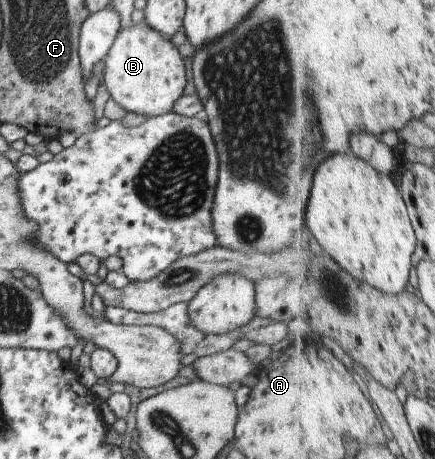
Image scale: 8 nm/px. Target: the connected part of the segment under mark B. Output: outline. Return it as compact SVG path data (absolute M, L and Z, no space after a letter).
M142 22L118 29L103 56L102 82L109 98L126 112L153 117L172 111L174 101L184 88L184 64L178 50L168 37Z

